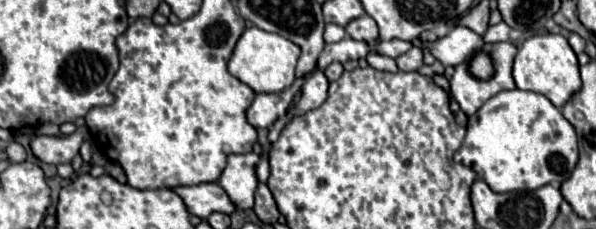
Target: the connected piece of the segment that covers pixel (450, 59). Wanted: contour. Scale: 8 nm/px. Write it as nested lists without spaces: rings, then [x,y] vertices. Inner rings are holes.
[[[456,26],[452,28],[450,34],[434,40],[434,42],[424,42],[416,40],[414,42],[418,48],[428,48],[430,54],[442,62],[444,66],[458,66],[464,62],[468,56],[478,52],[484,46],[484,40],[480,34],[466,26]]]

